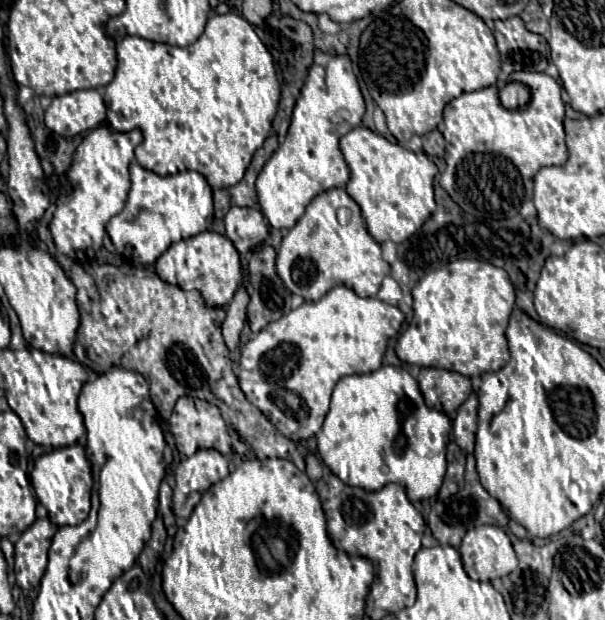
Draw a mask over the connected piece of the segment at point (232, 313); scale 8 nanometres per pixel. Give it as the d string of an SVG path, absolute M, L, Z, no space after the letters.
M239 285L237 293L233 295L233 299L227 305L227 319L223 323L223 337L225 337L225 343L231 353L235 353L237 345L239 345L239 333L245 325L247 303L249 303L249 293L247 293L245 285Z

